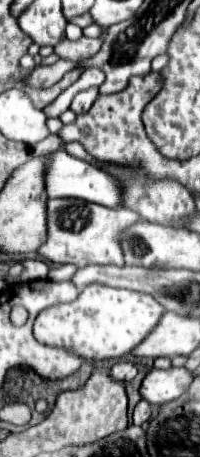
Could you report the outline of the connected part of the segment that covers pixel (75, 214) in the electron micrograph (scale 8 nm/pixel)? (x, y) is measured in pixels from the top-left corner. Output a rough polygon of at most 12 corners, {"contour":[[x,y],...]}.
{"contour":[[46,201],[56,265],[122,265],[118,233],[138,221],[124,207]]}

